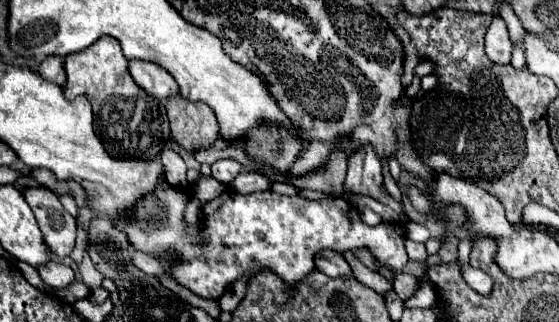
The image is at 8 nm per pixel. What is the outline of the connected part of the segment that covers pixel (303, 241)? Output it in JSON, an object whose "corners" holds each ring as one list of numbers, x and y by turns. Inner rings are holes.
{"corners":[[160,176,156,190,146,194,126,216,112,220,112,224,132,240,136,250,154,258,162,258,162,254,172,248,172,278,200,298,218,300,238,278,252,278,262,270,274,272,294,290,296,284,316,268,314,256,320,250,336,250,344,254,348,250,366,248,382,266,394,270,402,270,408,262,404,228,386,222,368,226,360,220,356,206,344,198,326,196,320,200,308,200,300,196,280,196,268,190,252,194,226,190,220,198,210,202,210,206,204,206,202,228,196,236,188,232,188,224,184,222,188,202,190,194,186,190,170,186,166,178]]}

